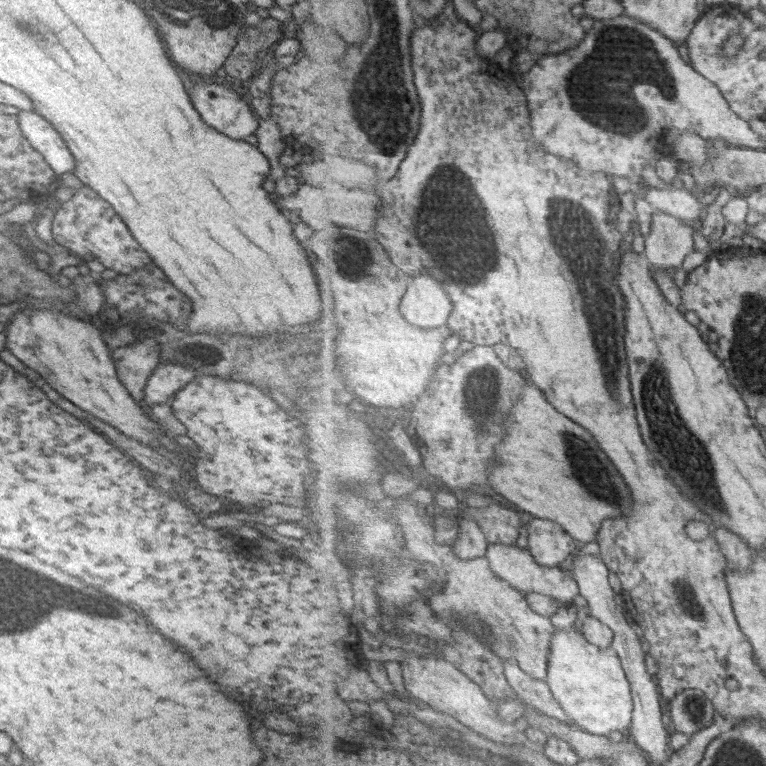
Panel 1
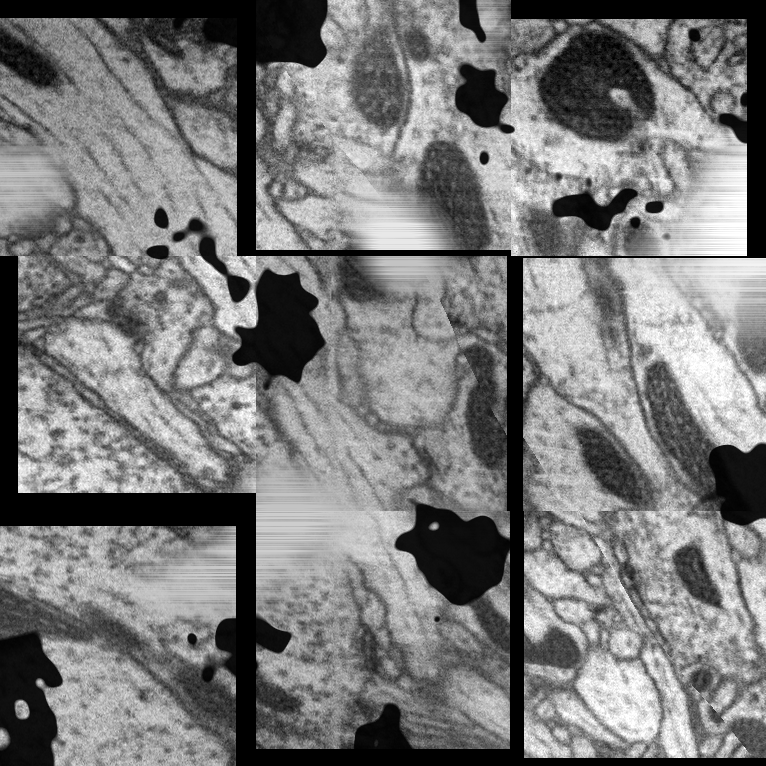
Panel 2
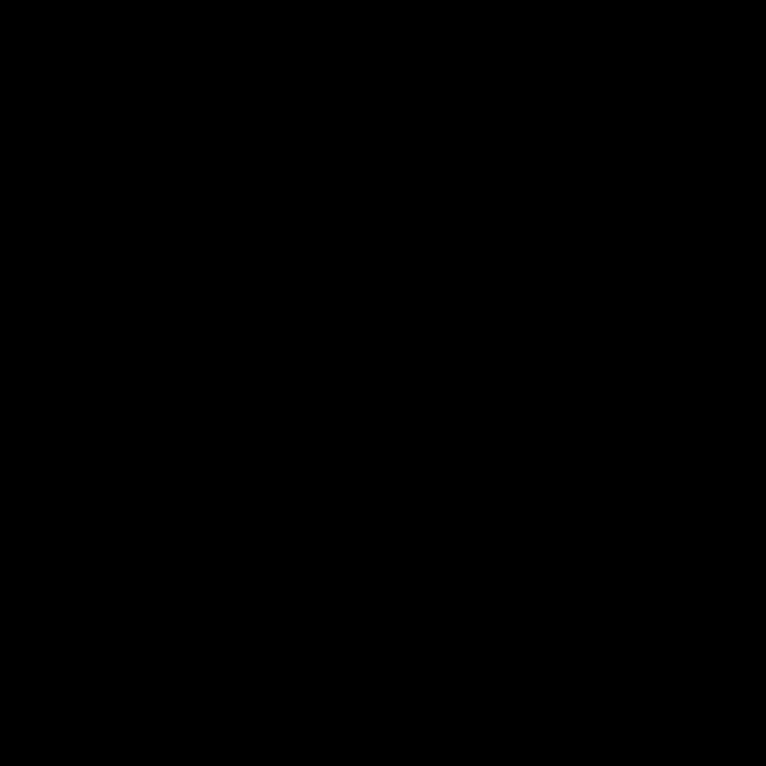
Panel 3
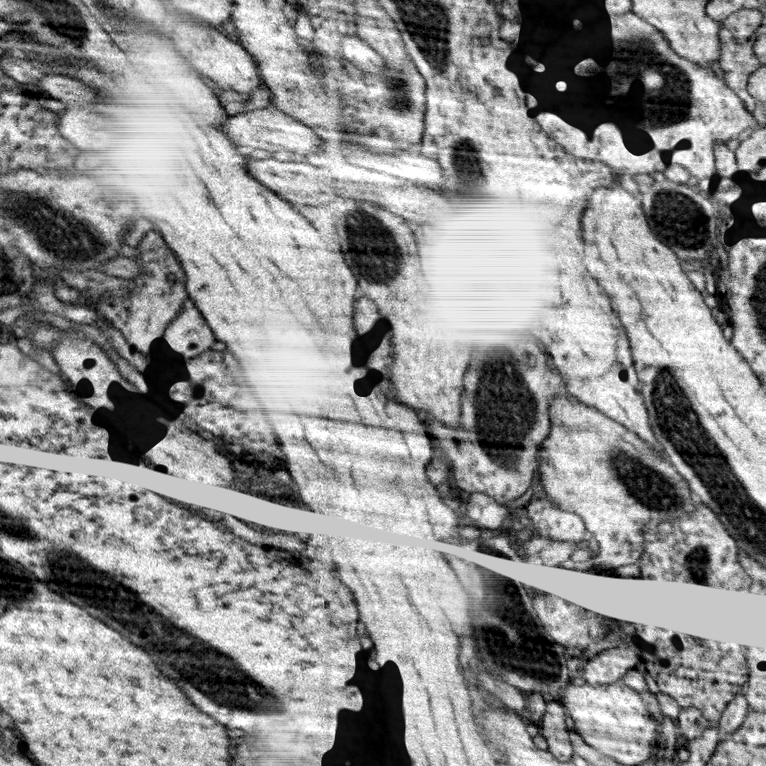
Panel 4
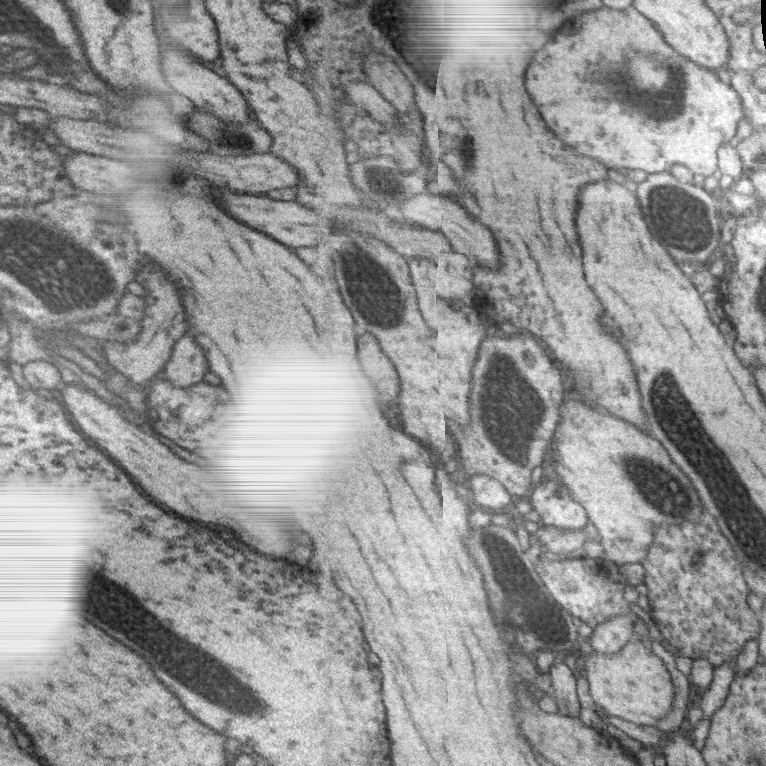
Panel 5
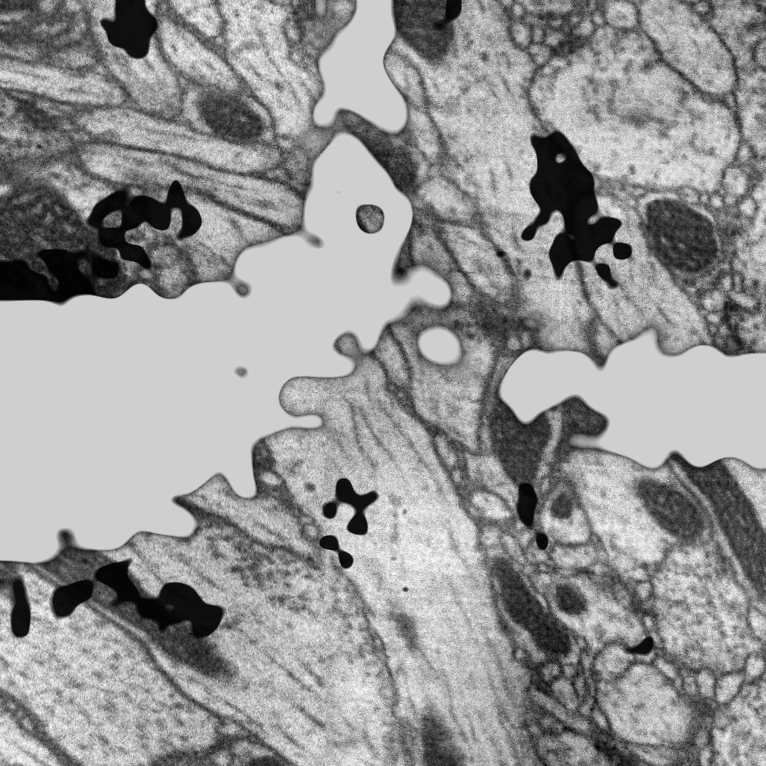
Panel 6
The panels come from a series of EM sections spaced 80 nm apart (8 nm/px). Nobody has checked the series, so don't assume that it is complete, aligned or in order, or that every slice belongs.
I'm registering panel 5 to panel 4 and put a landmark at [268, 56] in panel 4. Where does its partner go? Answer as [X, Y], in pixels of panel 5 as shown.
[263, 98]

